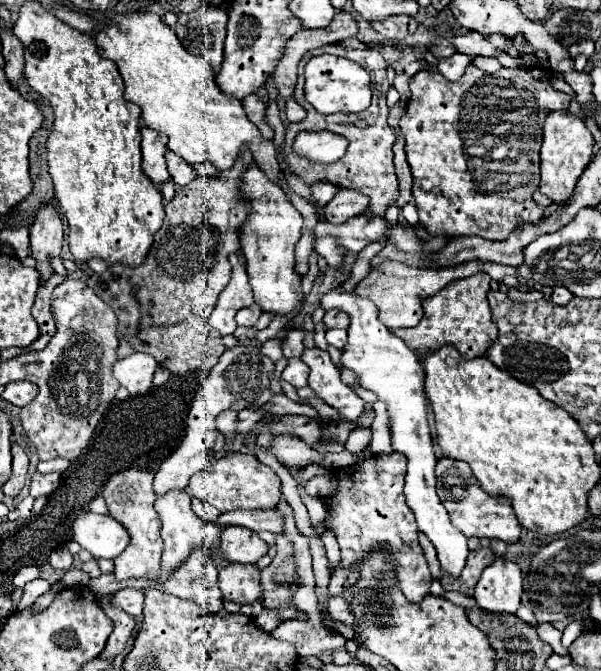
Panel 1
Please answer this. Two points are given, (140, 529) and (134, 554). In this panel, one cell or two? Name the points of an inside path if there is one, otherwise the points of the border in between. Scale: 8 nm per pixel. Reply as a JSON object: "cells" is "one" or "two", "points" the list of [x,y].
{"cells":"one","points":[[140,542]]}

